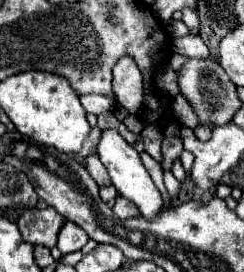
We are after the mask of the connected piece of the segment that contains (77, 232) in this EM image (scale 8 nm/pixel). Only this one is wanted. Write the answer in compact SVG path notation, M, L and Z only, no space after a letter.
M65 221L65 225L59 231L59 241L57 241L57 249L67 255L73 251L81 251L81 247L87 243L87 233L81 227L75 227L75 223Z

